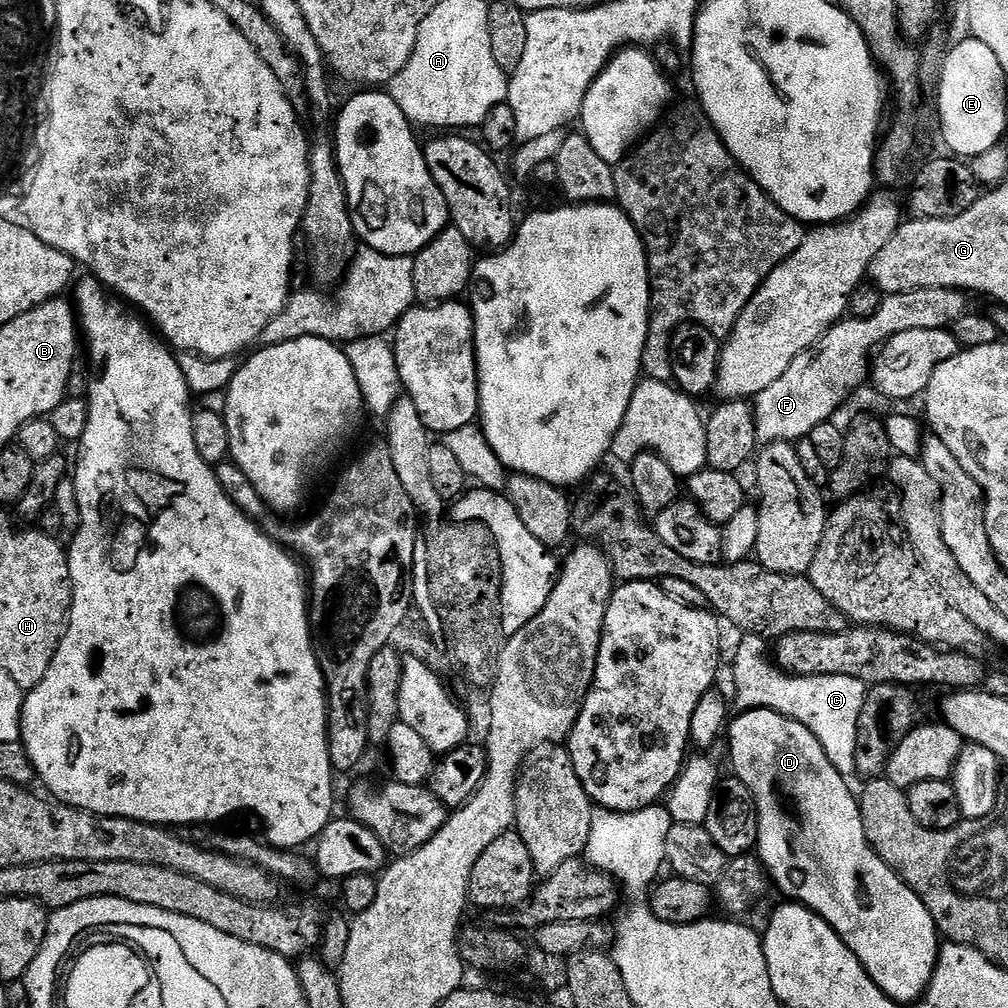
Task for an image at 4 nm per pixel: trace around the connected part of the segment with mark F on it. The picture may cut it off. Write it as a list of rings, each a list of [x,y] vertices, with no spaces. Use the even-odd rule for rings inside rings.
[[[915,288],[912,292],[885,296],[882,306],[878,306],[878,314],[870,318],[845,318],[838,321],[814,347],[798,354],[798,358],[790,362],[790,370],[786,370],[786,374],[782,374],[778,382],[773,382],[767,390],[762,390],[762,394],[754,397],[757,441],[761,445],[766,445],[777,444],[783,440],[795,442],[807,438],[814,426],[829,423],[835,417],[832,415],[843,406],[844,399],[867,376],[869,379],[874,353],[890,338],[894,338],[894,334],[902,334],[906,330],[951,329],[958,322],[958,318],[968,315],[968,300],[969,297],[958,288]]]

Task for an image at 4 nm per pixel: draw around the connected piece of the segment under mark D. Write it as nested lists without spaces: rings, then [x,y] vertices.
[[[749,708],[741,711],[739,715],[740,717],[737,720],[735,717],[726,729],[726,741],[728,740],[728,750],[726,749],[726,752],[728,756],[729,754],[732,755],[732,768],[736,771],[733,772],[735,779],[741,780],[748,787],[756,803],[756,813],[758,814],[756,848],[760,861],[768,869],[775,891],[777,888],[784,895],[784,898],[797,904],[804,904],[810,910],[818,913],[839,934],[842,942],[846,942],[846,946],[850,946],[850,950],[858,958],[858,962],[862,962],[862,966],[870,974],[873,982],[890,999],[896,1001],[897,1005],[915,1005],[916,1001],[927,990],[928,983],[932,981],[932,975],[936,969],[936,960],[940,956],[942,947],[942,937],[936,931],[934,918],[930,918],[930,910],[926,910],[922,898],[918,898],[918,894],[914,890],[910,890],[910,886],[904,884],[904,879],[894,870],[890,870],[890,866],[886,866],[886,862],[882,862],[882,858],[878,858],[878,854],[869,846],[866,830],[862,830],[862,814],[860,813],[860,801],[857,793],[855,791],[851,792],[848,789],[849,781],[841,772],[834,770],[830,758],[826,758],[826,750],[822,750],[822,742],[818,742],[818,738],[814,738],[814,734],[810,734],[810,730],[806,730],[806,726],[802,726],[802,722],[794,722],[789,716],[783,716],[769,708]]]

